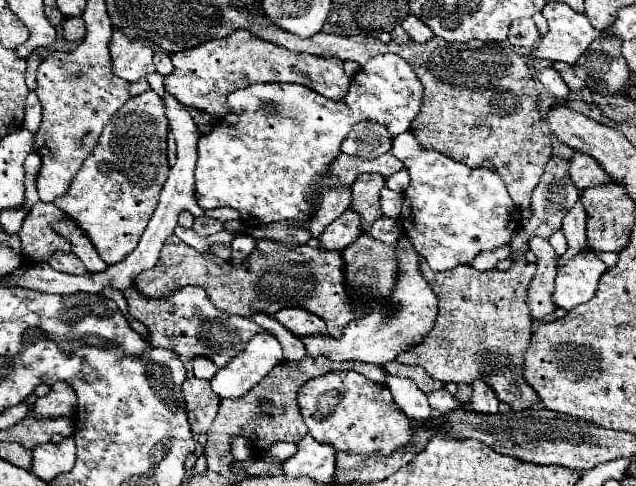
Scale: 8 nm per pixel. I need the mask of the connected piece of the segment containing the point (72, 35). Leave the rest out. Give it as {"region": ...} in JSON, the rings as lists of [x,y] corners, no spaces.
{"region":[[[70,17],[64,21],[64,39],[66,41],[82,41],[86,35],[86,27],[80,17]]]}

